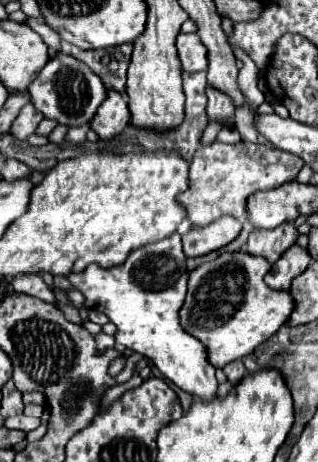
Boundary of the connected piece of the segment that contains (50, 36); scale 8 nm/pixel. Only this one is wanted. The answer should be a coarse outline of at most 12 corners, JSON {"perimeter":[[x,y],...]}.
{"perimeter":[[41,19],[26,24],[39,33],[51,56],[61,53],[61,38]]}

